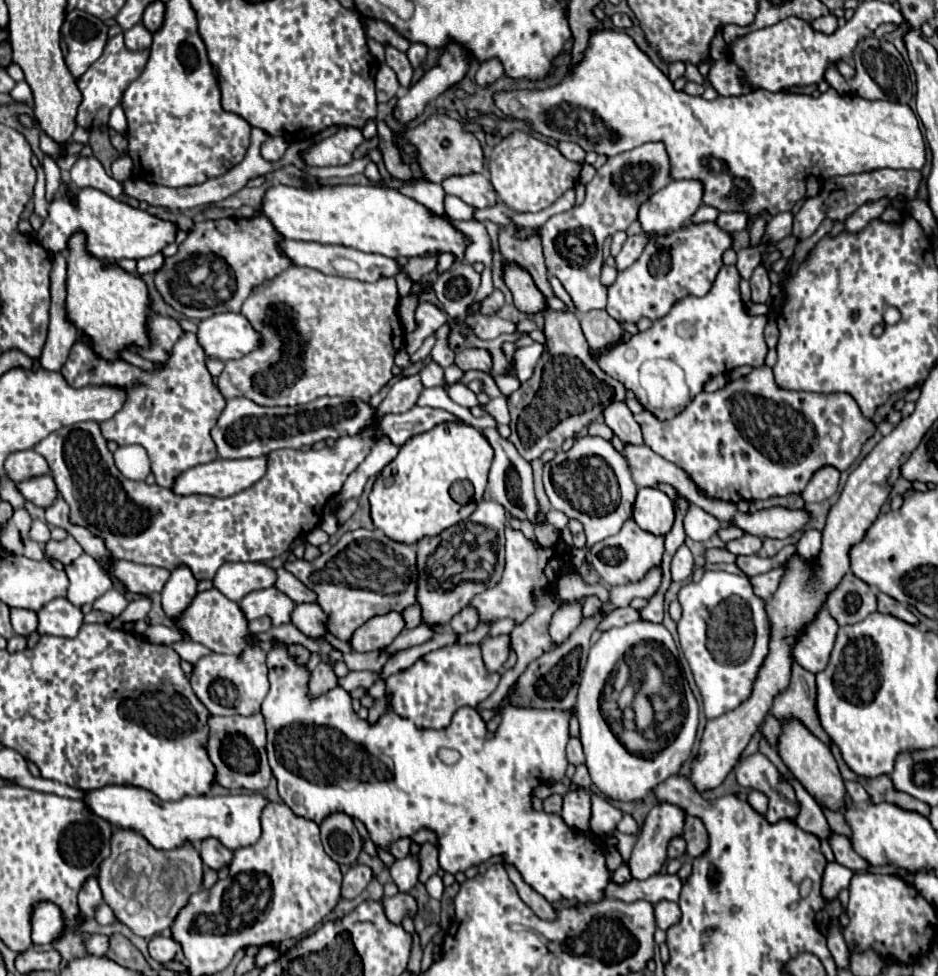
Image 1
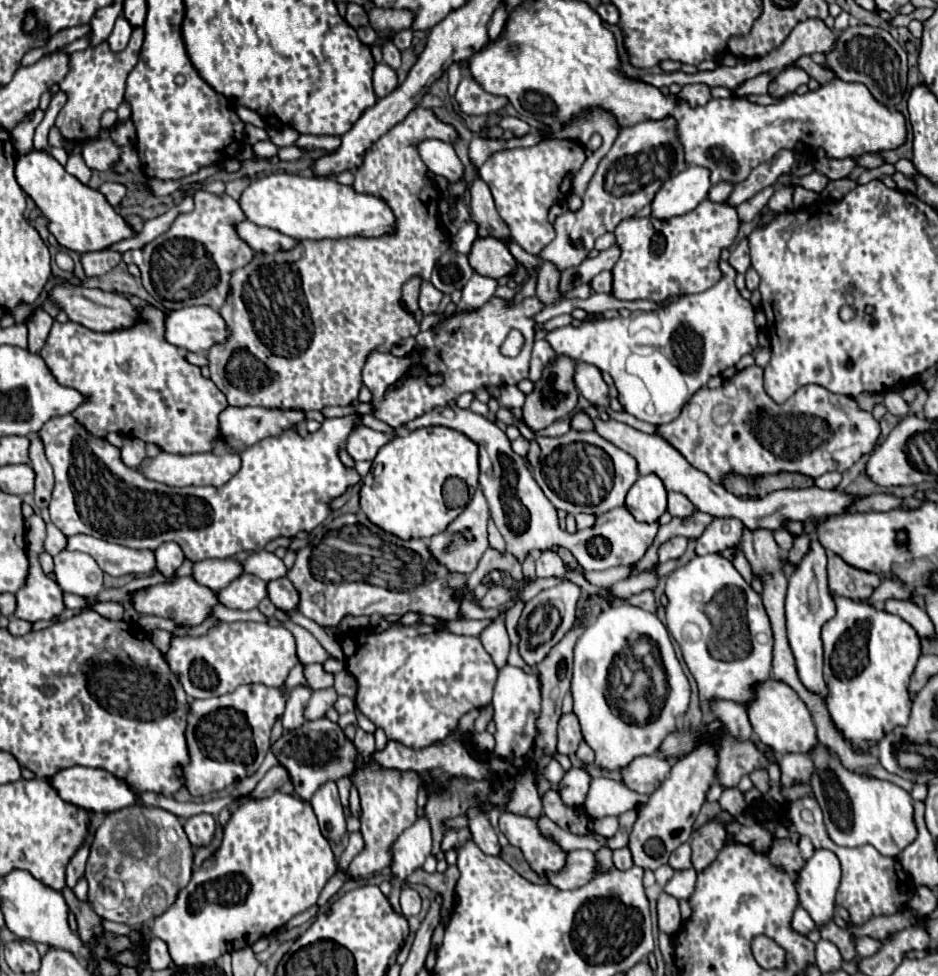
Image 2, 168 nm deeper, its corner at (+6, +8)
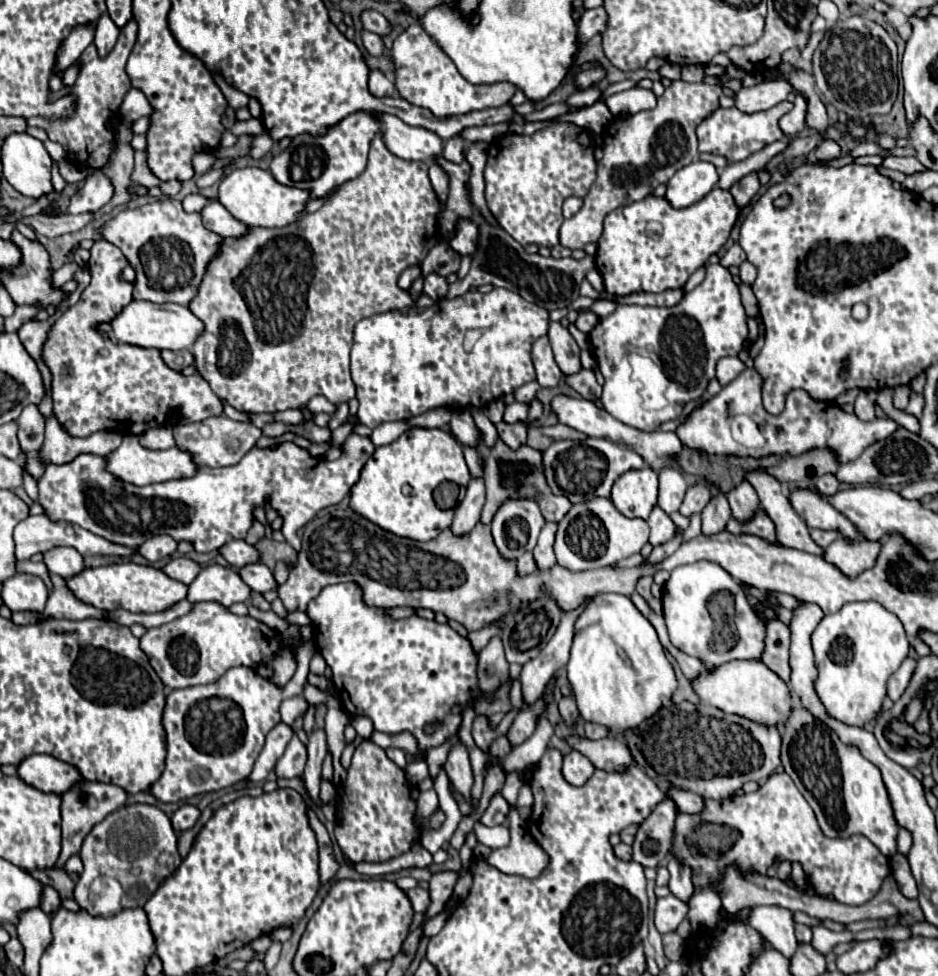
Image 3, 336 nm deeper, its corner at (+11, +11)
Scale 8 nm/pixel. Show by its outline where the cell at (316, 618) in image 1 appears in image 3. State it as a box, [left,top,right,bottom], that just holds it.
[236,563,276,593]

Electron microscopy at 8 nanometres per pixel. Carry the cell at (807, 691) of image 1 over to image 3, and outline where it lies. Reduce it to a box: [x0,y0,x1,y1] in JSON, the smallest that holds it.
[728,479,760,521]

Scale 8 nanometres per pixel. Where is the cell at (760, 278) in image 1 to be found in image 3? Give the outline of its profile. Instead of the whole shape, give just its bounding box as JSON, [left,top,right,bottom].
[740,261,756,285]

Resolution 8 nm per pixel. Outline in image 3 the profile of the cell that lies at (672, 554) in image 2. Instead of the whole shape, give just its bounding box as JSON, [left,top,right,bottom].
[648,507,676,547]

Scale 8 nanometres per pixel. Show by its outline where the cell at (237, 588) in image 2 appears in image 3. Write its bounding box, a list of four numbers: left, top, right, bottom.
[186,565,250,607]

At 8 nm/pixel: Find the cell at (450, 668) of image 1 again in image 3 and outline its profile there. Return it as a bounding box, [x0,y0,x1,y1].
[306,583,478,749]

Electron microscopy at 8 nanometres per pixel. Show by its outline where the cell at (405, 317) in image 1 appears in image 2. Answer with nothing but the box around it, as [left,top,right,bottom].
[403,278,423,324]

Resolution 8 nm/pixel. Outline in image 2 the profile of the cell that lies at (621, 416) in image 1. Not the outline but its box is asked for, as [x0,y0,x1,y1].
[575,362,609,408]

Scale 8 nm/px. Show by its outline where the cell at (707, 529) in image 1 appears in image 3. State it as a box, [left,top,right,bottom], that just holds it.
[658,469,688,513]

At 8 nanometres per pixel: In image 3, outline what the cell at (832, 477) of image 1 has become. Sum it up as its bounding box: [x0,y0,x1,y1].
[816,475,838,497]

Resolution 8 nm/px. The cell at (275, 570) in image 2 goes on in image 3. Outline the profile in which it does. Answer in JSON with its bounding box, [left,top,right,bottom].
[220,541,258,567]

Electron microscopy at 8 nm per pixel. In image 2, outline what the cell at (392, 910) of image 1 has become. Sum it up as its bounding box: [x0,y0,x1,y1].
[401,886,421,916]

